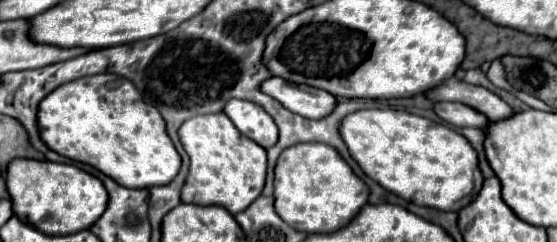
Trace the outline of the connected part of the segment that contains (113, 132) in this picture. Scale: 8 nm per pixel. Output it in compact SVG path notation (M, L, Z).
M94 74L58 86L38 106L38 132L50 150L100 170L124 188L162 186L172 180L180 168L180 156L166 134L166 122L160 112L152 104L146 104L138 88L122 76Z

